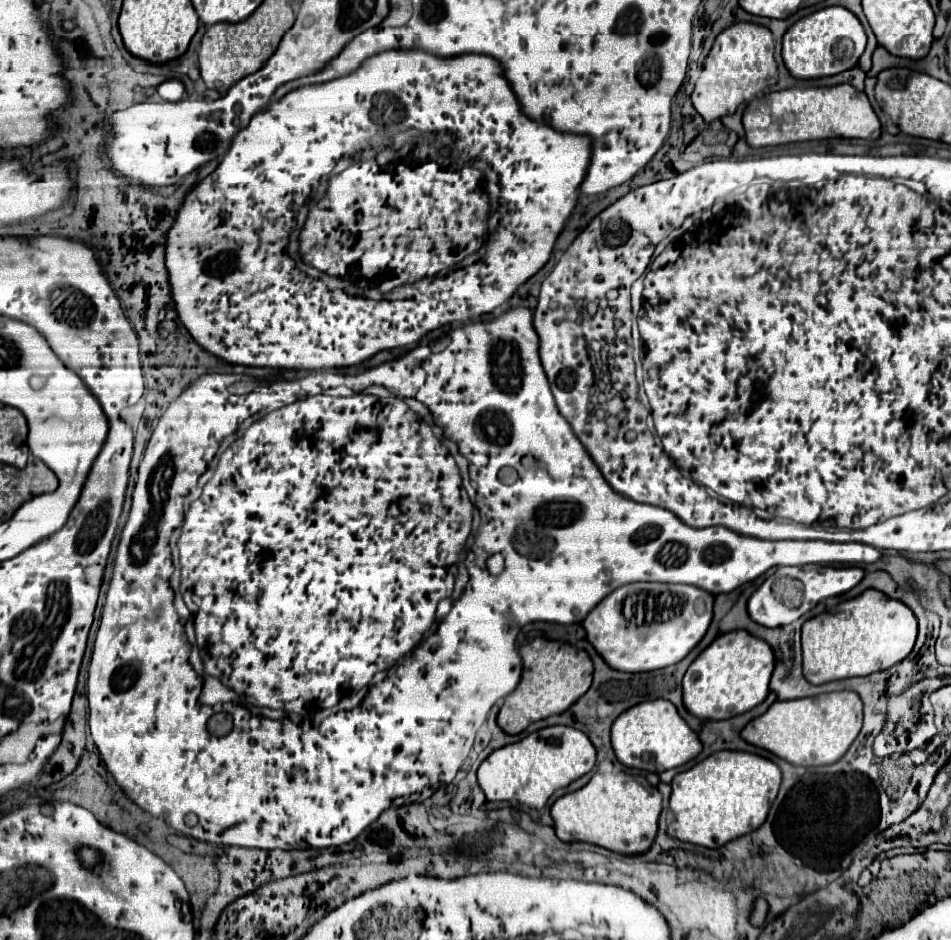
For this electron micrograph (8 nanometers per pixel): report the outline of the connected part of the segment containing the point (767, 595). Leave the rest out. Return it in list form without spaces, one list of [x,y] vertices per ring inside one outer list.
[[[805,564],[805,566],[779,566],[749,598],[749,614],[757,624],[775,628],[795,622],[803,616],[803,604],[817,604],[823,598],[839,596],[851,590],[861,582],[865,570],[859,566],[821,566],[821,564]]]

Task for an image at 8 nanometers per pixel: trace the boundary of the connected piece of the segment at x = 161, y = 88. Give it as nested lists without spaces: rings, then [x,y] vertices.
[[[165,80],[157,86],[157,94],[167,102],[179,102],[185,96],[185,86],[179,80]]]

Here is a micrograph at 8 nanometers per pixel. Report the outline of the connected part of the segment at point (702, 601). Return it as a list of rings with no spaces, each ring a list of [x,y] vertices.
[[[633,582],[605,596],[583,620],[587,640],[613,670],[651,672],[681,662],[713,620],[713,594],[687,584]]]

